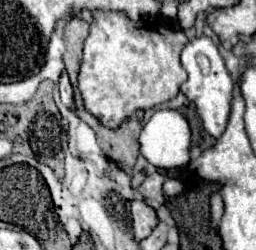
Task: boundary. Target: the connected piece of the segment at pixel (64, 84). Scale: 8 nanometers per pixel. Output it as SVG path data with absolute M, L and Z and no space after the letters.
M62 75L60 79L60 97L65 106L68 108L74 107L74 92L70 81L68 81L68 75Z

